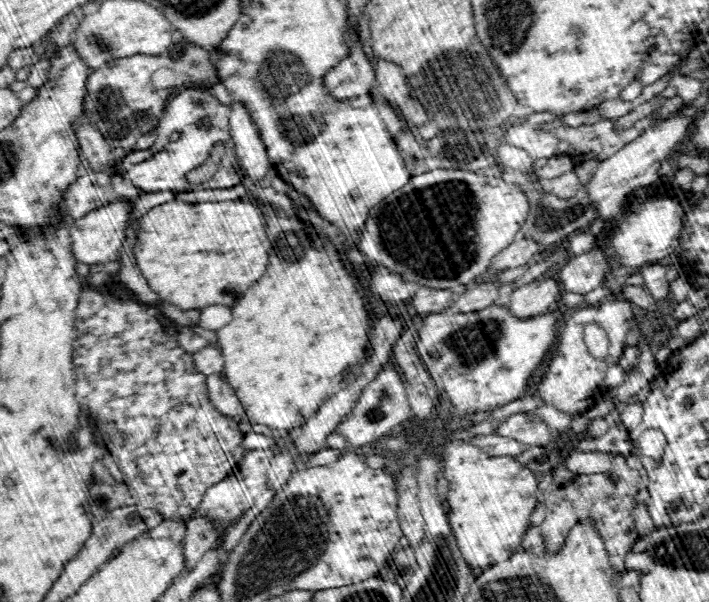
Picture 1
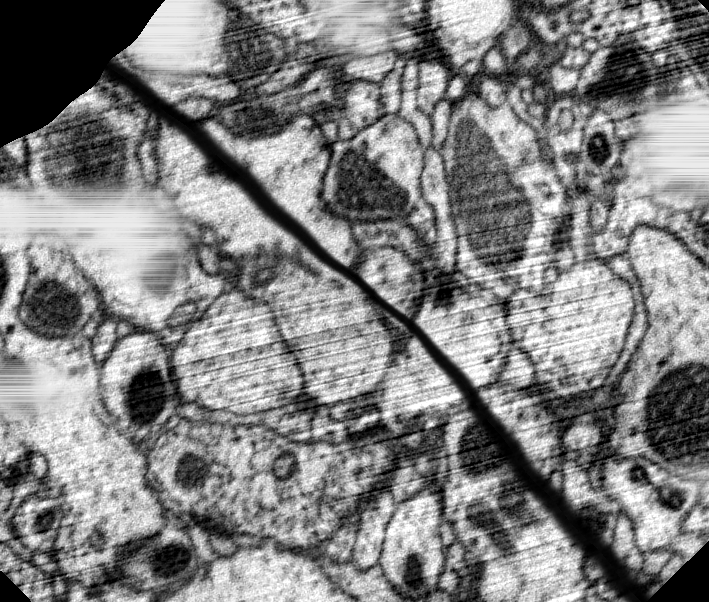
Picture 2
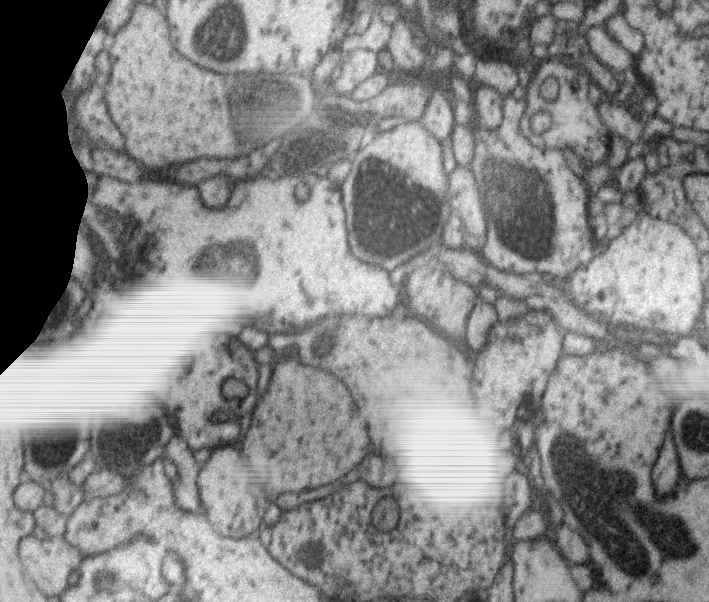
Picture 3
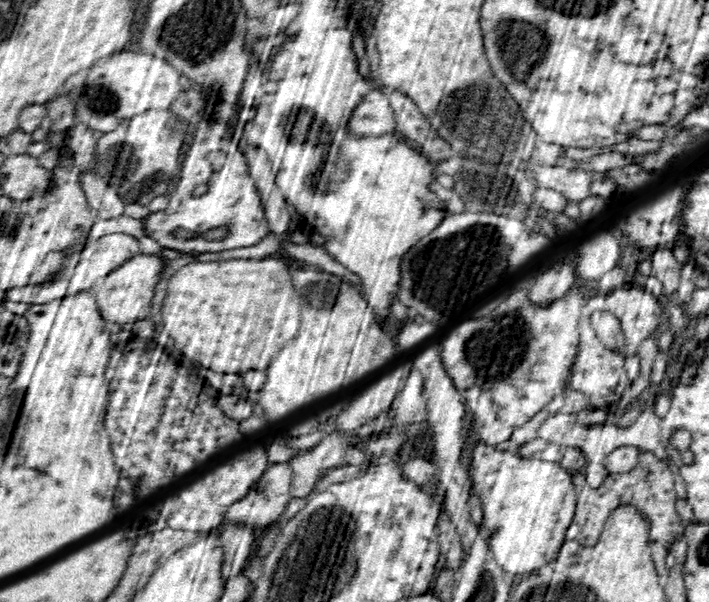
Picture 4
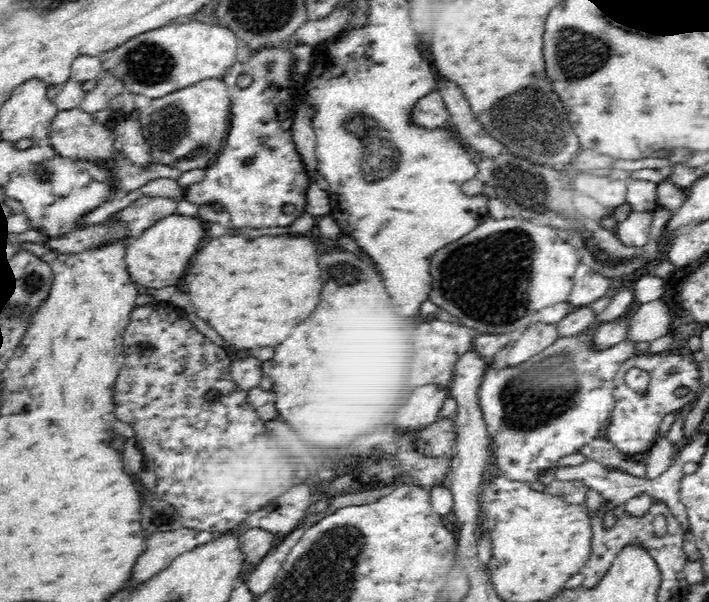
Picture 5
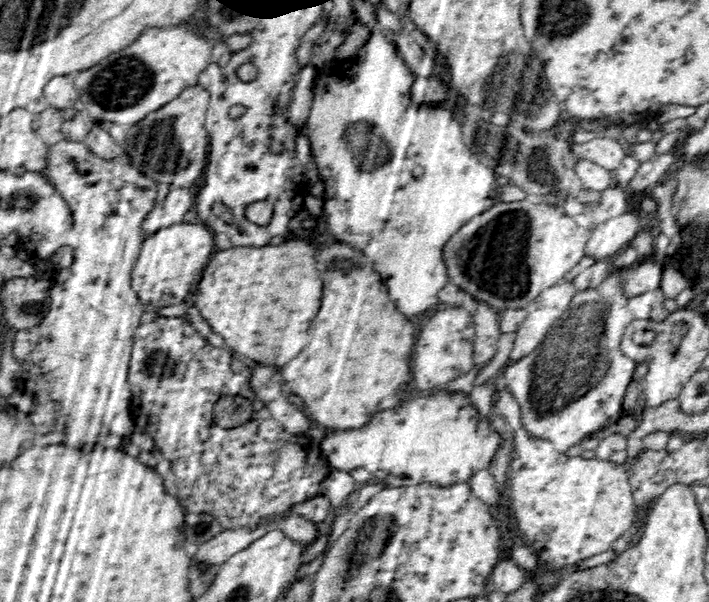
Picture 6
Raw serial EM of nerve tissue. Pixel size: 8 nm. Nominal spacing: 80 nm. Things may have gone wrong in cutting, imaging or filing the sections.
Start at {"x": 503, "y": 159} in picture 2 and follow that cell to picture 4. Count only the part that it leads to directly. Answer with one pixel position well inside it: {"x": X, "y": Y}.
{"x": 506, "y": 368}

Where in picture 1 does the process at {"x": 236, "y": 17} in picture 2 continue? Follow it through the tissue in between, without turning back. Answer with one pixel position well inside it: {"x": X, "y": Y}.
{"x": 421, "y": 13}

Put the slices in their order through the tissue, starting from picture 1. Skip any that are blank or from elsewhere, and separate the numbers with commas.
1, 4, 5, 3, 6, 2

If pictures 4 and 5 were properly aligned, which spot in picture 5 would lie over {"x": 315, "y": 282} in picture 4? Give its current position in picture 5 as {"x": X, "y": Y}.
{"x": 339, "y": 267}

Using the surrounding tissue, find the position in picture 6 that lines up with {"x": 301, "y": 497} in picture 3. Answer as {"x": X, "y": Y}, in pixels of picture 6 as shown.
{"x": 201, "y": 329}

